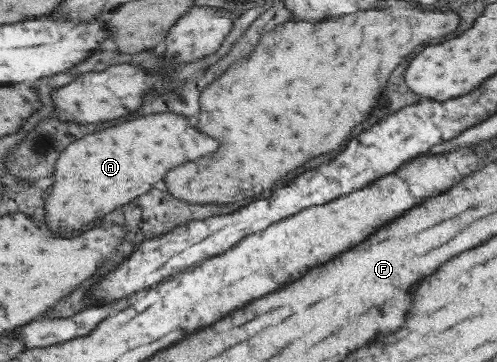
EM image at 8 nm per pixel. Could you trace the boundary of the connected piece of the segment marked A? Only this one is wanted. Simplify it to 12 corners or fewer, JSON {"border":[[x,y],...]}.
{"border":[[176,114],[60,152],[48,228],[74,228],[216,150]]}

